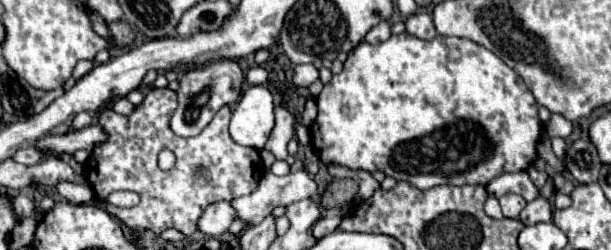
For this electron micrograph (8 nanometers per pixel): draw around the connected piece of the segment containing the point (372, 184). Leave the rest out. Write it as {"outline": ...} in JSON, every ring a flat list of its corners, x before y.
{"outline":[[347,171,349,175,347,177,351,177,351,179,355,179,357,183,361,183,361,189,359,189,359,201,365,201,365,199,369,199,381,185,373,179,373,175,371,173,367,173,367,171]]}

